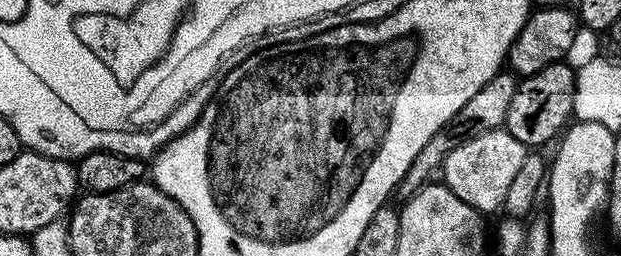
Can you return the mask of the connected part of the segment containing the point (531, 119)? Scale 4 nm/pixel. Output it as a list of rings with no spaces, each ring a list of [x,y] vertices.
[[[561,62],[546,66],[546,70],[538,70],[538,74],[533,76],[523,77],[517,83],[506,114],[506,131],[532,150],[539,149],[539,144],[550,143],[552,139],[553,143],[573,119],[576,74],[577,69]]]

